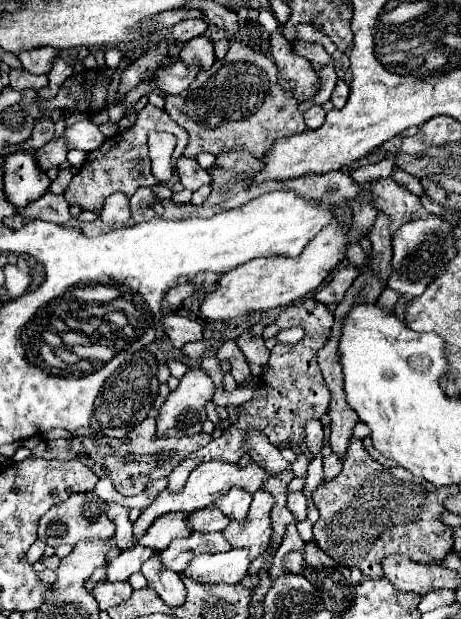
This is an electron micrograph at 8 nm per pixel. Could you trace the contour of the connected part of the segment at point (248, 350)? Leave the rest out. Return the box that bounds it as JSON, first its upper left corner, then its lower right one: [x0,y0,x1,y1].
[236,332,270,366]

